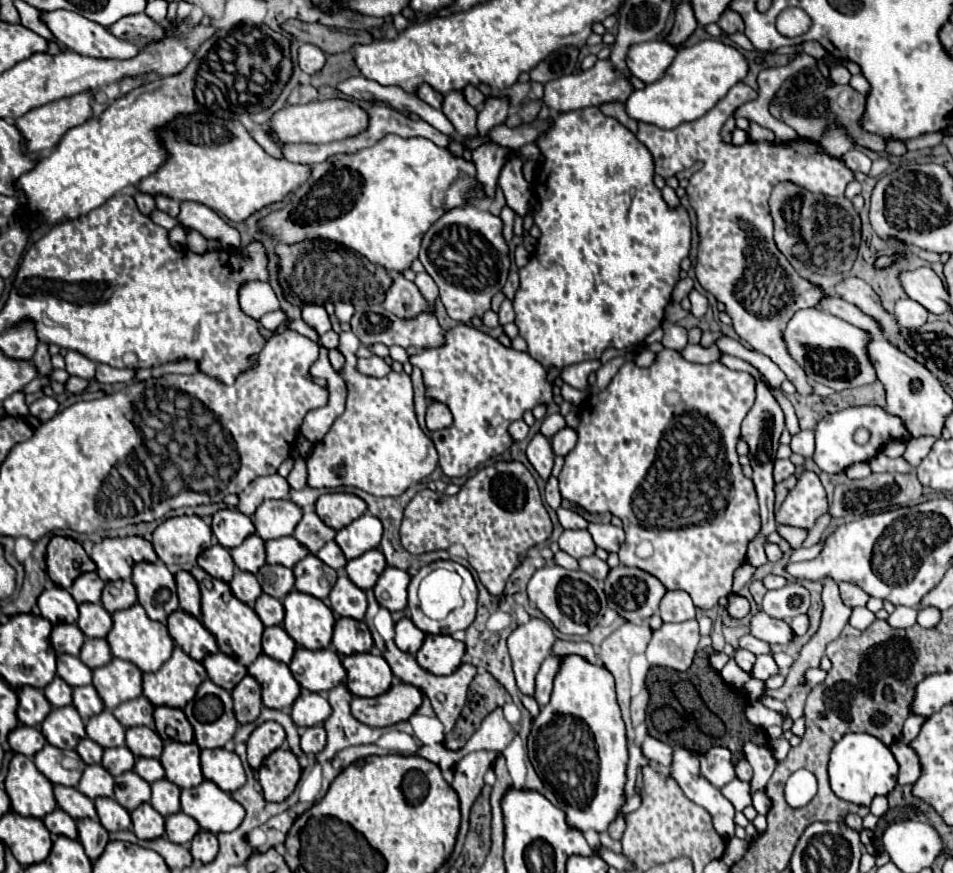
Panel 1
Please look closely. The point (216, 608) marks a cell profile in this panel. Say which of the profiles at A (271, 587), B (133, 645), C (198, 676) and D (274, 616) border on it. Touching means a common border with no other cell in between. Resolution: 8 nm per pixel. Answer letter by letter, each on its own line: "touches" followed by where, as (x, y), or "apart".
A: apart
B: apart
C: apart
D: touches (259, 617)

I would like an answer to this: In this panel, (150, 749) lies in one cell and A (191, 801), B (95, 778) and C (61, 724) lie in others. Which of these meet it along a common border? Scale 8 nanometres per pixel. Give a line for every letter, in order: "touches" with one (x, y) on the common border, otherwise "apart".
A: apart
B: apart
C: apart

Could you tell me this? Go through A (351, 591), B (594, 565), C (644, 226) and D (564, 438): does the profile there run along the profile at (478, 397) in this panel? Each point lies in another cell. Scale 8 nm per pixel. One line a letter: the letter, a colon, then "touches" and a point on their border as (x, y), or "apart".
A: apart
B: apart
C: touches (536, 359)
D: apart

